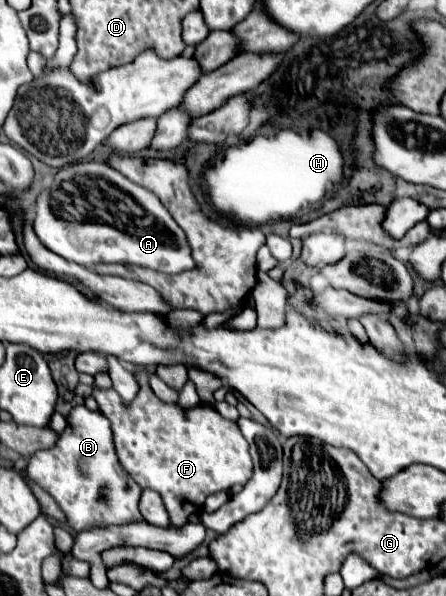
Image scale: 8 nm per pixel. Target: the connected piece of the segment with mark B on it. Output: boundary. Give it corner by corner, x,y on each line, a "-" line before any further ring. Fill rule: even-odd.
75,406
67,416
67,428
55,446
39,450
29,458
27,474
57,500
59,508
67,514
69,528
75,532
87,530
93,524
107,526
141,520
137,510
141,488
119,464
111,424
101,412

